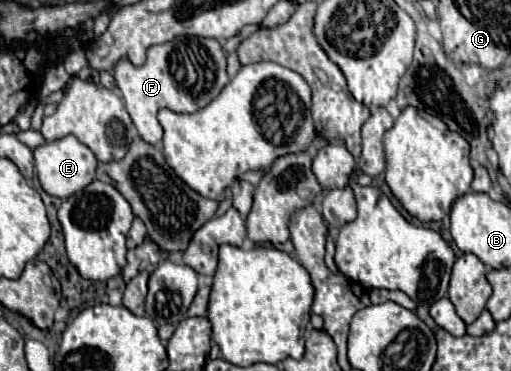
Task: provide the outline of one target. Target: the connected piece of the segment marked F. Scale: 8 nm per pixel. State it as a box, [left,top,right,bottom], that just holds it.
[114,36,230,144]

